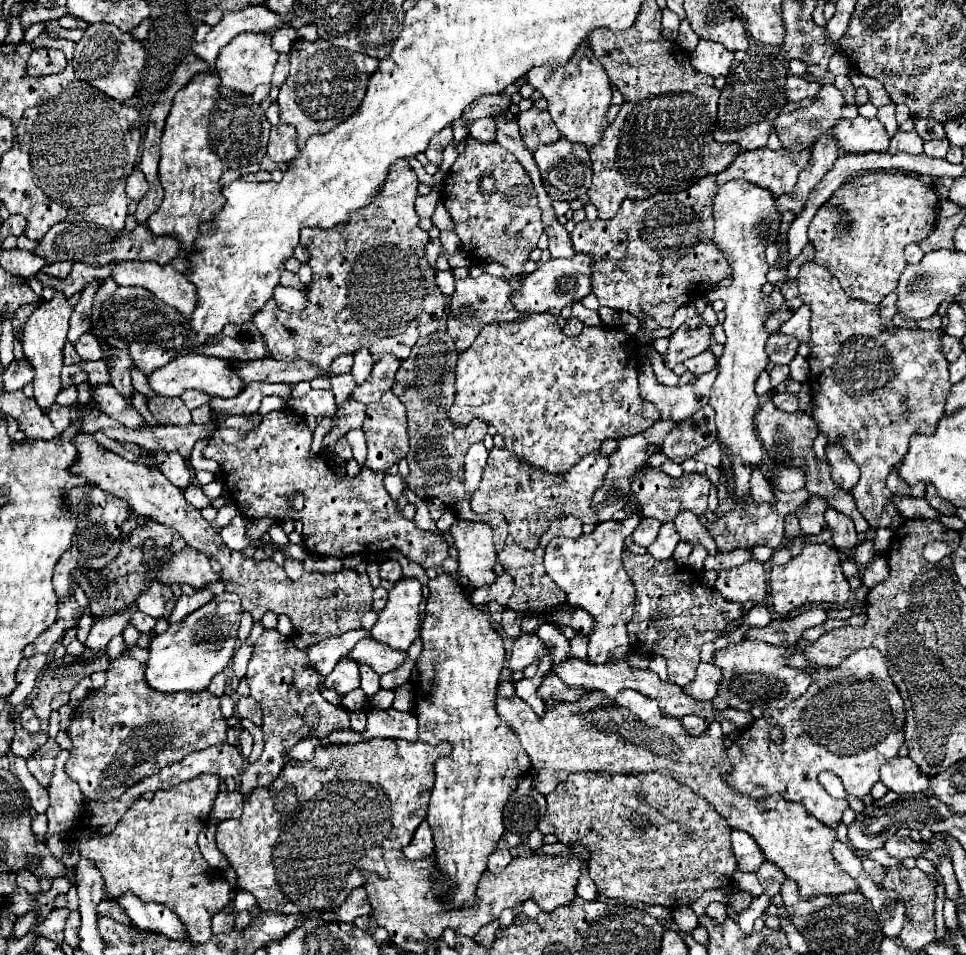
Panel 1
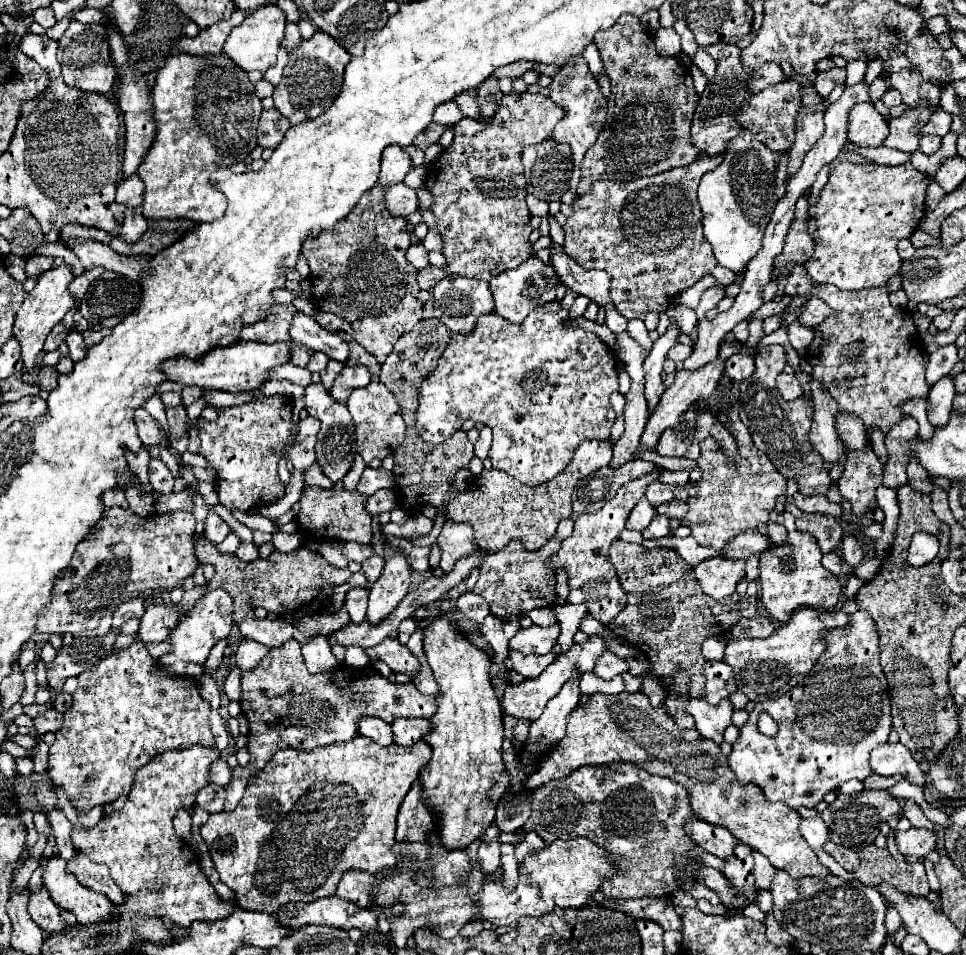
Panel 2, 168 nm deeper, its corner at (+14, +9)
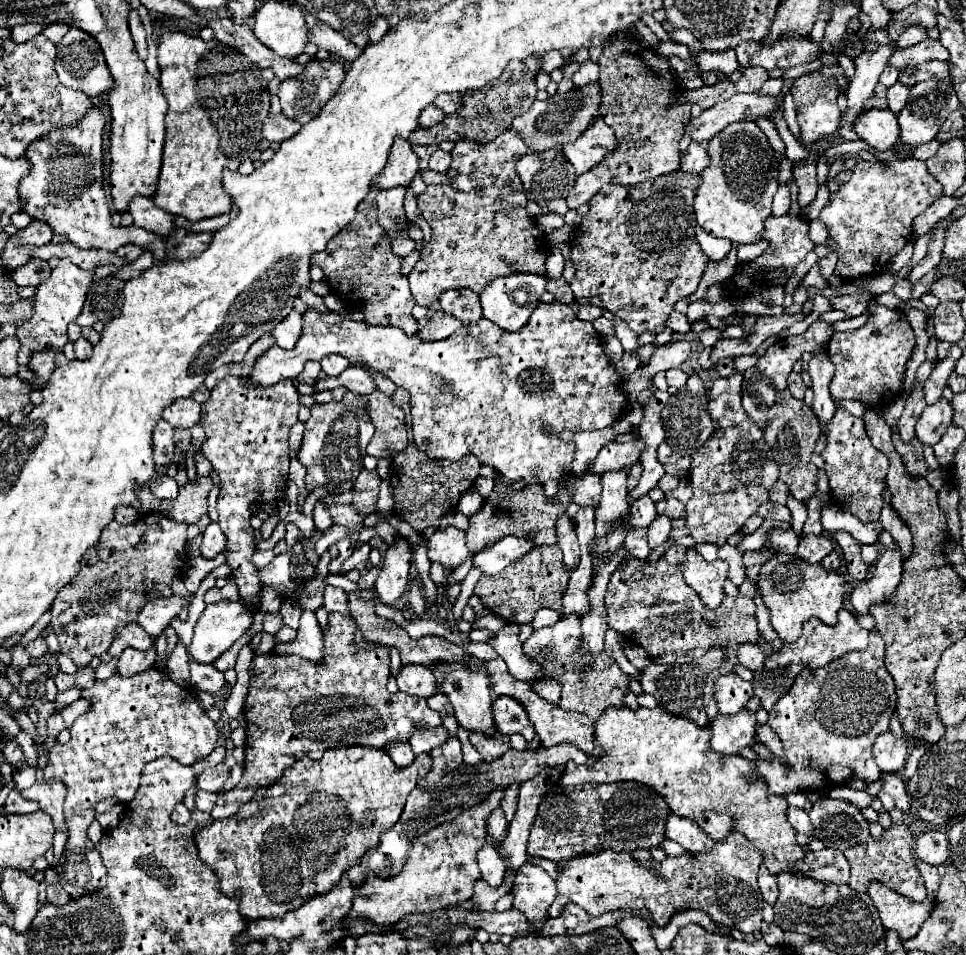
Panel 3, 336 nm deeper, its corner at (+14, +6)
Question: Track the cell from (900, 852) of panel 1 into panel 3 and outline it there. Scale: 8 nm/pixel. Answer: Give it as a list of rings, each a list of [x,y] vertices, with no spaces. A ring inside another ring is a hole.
[[[928,830],[916,838],[914,856],[926,864],[938,866],[948,858],[948,838],[940,830]]]

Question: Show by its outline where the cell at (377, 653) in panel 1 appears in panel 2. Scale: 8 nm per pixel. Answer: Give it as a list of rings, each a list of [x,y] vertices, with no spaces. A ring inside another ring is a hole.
[[[386,637],[384,641],[380,641],[374,649],[368,651],[370,659],[380,659],[384,661],[394,673],[404,673],[410,679],[414,679],[420,671],[420,663],[418,659],[408,651],[406,645],[402,645],[398,639],[390,639]]]

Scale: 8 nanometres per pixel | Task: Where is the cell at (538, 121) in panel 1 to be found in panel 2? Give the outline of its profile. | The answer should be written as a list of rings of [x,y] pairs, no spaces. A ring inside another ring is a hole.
[[[524,93],[522,101],[506,95],[502,99],[500,113],[496,113],[492,123],[476,123],[476,119],[460,119],[454,125],[454,141],[440,153],[428,171],[424,187],[432,193],[432,213],[438,221],[438,231],[442,237],[442,255],[446,257],[444,269],[440,273],[432,273],[432,267],[424,267],[418,271],[418,287],[420,291],[430,291],[438,281],[450,275],[474,277],[490,281],[492,277],[504,273],[506,269],[516,269],[524,259],[532,257],[530,243],[530,211],[526,207],[526,179],[522,175],[522,149],[526,145],[538,145],[540,141],[550,139],[554,125],[562,119],[562,109],[554,105],[546,95]]]

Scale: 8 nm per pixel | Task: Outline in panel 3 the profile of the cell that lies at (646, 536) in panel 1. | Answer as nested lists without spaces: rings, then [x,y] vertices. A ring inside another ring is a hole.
[[[640,496],[634,504],[632,504],[632,526],[634,528],[646,528],[654,518],[656,518],[656,506],[648,496]]]

